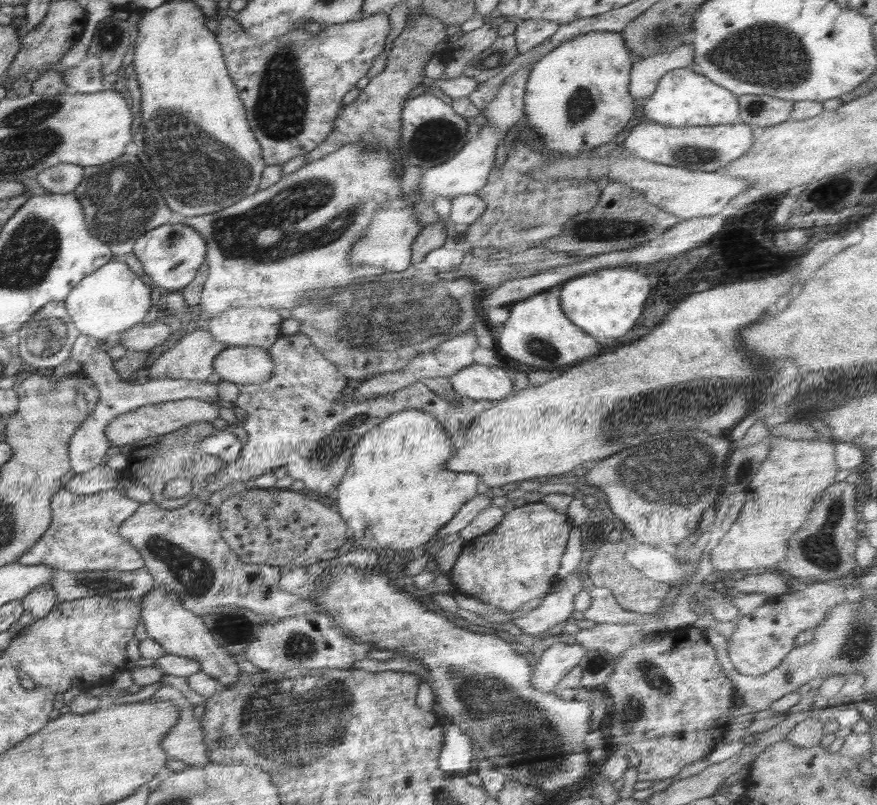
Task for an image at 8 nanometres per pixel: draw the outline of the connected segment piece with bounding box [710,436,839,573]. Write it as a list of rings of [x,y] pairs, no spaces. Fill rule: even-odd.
[[[769,436],[770,454],[744,490],[745,503],[736,521],[710,552],[718,571],[755,573],[768,570],[786,557],[788,540],[808,520],[808,512],[828,486],[834,484],[838,465],[834,441],[825,438],[808,440]]]

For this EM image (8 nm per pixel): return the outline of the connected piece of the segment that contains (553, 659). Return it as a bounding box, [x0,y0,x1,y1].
[530,642,588,692]

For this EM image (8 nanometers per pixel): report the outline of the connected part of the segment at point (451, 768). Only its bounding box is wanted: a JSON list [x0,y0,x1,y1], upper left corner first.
[438,726,474,774]

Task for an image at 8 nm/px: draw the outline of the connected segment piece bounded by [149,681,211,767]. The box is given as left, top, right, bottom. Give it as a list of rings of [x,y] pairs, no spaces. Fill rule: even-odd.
[[[162,681],[158,692],[154,692],[149,700],[167,701],[178,710],[178,719],[174,727],[162,739],[162,748],[169,759],[182,760],[190,767],[208,766],[211,762],[204,743],[201,721],[194,717],[193,706],[182,692]]]

